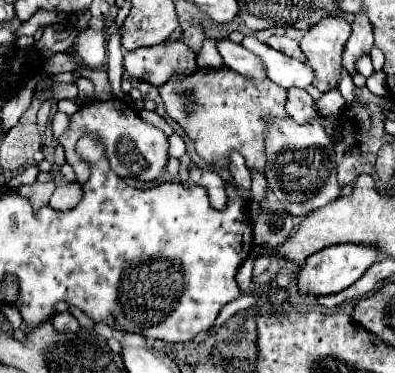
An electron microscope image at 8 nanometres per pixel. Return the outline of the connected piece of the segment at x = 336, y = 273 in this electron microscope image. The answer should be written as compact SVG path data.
M357 244L329 246L307 258L307 262L301 266L301 270L297 274L297 288L301 294L315 296L315 298L341 292L341 290L349 288L351 284L355 284L365 274L365 270L377 260L379 260L379 252L371 246L357 246Z

